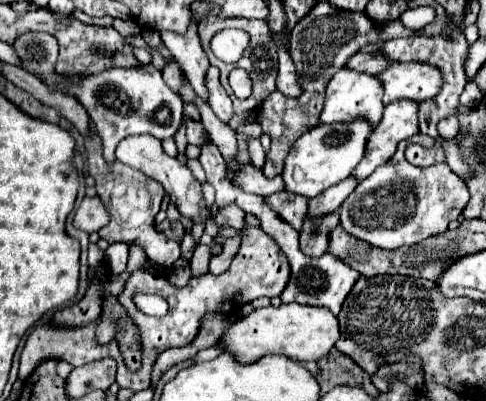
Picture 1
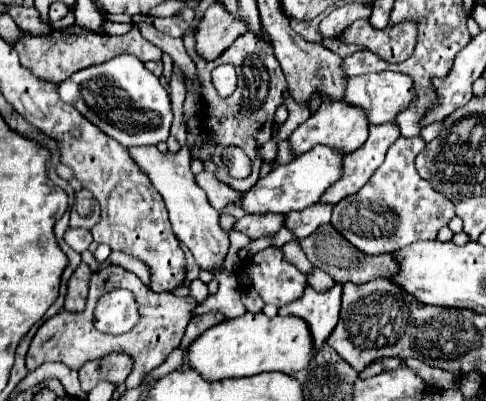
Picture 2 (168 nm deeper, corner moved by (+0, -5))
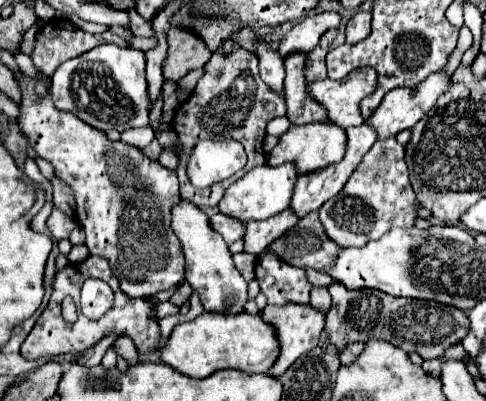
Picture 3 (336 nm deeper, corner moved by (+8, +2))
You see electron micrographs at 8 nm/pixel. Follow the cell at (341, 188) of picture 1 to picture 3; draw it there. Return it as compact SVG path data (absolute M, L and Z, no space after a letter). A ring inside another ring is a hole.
M284 210L284 212L276 214L276 216L270 216L268 220L246 224L244 252L258 256L260 252L264 252L268 248L268 244L272 244L276 238L280 238L282 232L292 228L296 222L298 222L296 214Z

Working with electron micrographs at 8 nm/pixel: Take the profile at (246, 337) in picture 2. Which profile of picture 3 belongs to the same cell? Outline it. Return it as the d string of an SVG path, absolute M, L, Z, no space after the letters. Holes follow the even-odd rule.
M204 312L192 322L182 322L174 326L168 342L160 348L160 360L176 372L206 378L216 370L236 368L248 374L270 370L272 362L278 358L278 340L272 326L268 326L260 316L216 316L216 312Z

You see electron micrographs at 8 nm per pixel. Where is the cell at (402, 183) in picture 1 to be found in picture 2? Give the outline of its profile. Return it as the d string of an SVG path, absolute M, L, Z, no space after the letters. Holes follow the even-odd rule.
M400 137L388 149L386 161L372 175L372 179L356 195L336 203L332 225L356 249L368 255L380 255L398 251L416 241L436 239L438 229L448 225L456 215L456 205L436 191L432 183L422 179L414 169L414 159L424 147L426 141L422 137Z

